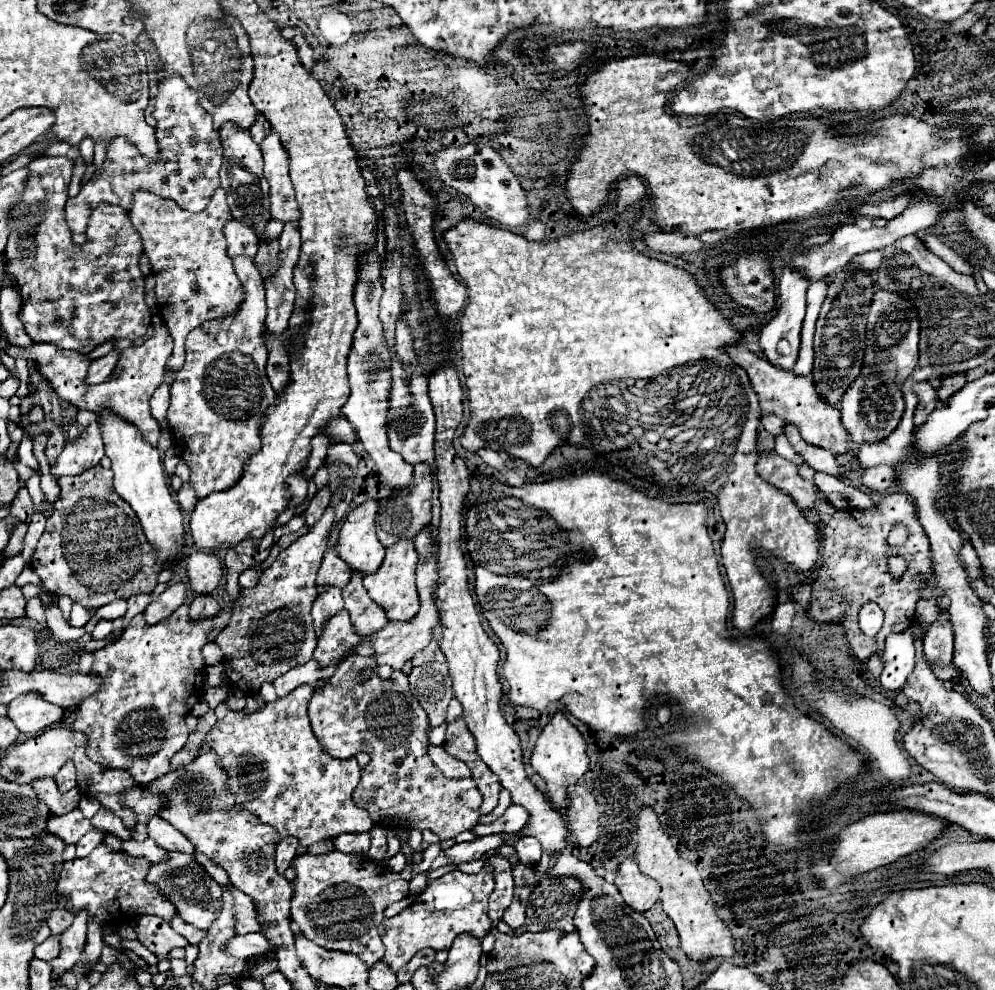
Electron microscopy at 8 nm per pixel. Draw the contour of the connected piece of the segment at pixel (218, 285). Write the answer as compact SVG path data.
M222 188L214 190L208 208L192 214L180 208L176 210L176 202L152 192L136 192L134 206L128 214L134 228L140 232L144 252L150 258L152 276L156 278L154 292L160 318L174 338L174 350L166 368L180 370L184 366L184 340L188 332L206 320L236 314L244 300L244 290L236 274L226 274L226 270L234 270L222 234L224 222L232 218L226 194Z

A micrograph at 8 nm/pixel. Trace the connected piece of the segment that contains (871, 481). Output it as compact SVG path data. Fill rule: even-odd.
M874 466L874 468L866 468L864 476L862 476L862 484L868 486L870 490L876 492L884 492L890 486L894 486L894 470L890 466Z

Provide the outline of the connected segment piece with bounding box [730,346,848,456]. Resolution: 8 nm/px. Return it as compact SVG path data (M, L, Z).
M746 346L730 348L730 354L732 354L732 360L736 364L740 364L748 372L752 388L758 394L762 412L772 412L772 414L780 416L784 422L794 424L808 444L828 448L836 456L848 452L848 448L844 444L848 432L844 430L844 426L840 422L840 410L834 408L834 406L830 406L818 394L812 376L800 376L800 374L794 374L794 372L784 370L780 366L774 366L766 358L760 358L754 352L750 352Z

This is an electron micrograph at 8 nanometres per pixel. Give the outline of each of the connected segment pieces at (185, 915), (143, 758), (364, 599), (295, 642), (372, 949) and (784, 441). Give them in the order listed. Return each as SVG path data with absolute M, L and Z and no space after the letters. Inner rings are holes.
M178 850L168 852L168 860L158 862L158 864L150 864L148 874L146 874L146 882L156 886L156 890L176 906L176 912L180 914L180 918L184 922L192 924L194 928L208 930L220 912L222 888L194 860L194 854L186 854L186 852L178 852Z
M186 604L176 608L174 614L170 614L158 624L148 624L144 620L144 614L136 614L120 640L94 652L92 672L104 678L104 686L102 690L92 694L92 698L80 702L76 722L72 724L74 730L84 732L88 738L86 754L90 760L106 768L124 768L132 774L138 784L148 784L170 770L172 756L186 744L186 738L190 734L184 724L184 718L200 700L198 694L204 686L206 666L202 646L208 642L214 620L214 616L192 620Z
M360 572L352 574L350 582L342 590L342 598L344 598L344 608L350 612L356 634L370 636L388 624L388 616L384 614L384 610L380 610L380 606L376 606L376 602L368 598L362 586Z
M330 504L304 536L276 556L272 566L264 570L260 584L242 590L242 598L234 604L228 626L214 640L224 652L224 672L232 688L254 694L262 682L272 682L312 658L318 636L310 608L316 598L316 570L330 542L328 534L334 526L334 514L336 508Z
M330 852L324 856L294 856L292 860L292 870L296 872L294 878L294 896L292 896L292 908L290 908L290 918L300 926L304 936L308 936L312 942L316 942L322 948L328 950L340 950L340 952L352 952L360 960L366 962L366 966L372 966L376 960L384 956L384 944L382 938L376 930L376 926L384 920L384 910L400 902L408 896L408 882L400 878L400 874L392 872L388 866L374 864L370 858L366 860L364 856L356 854L344 854L344 852Z
M782 434L780 438L776 438L776 452L782 456L782 458L786 458L786 460L790 460L794 466L802 466L802 464L806 464L804 462L804 458L792 448L792 444L788 442L788 438Z

